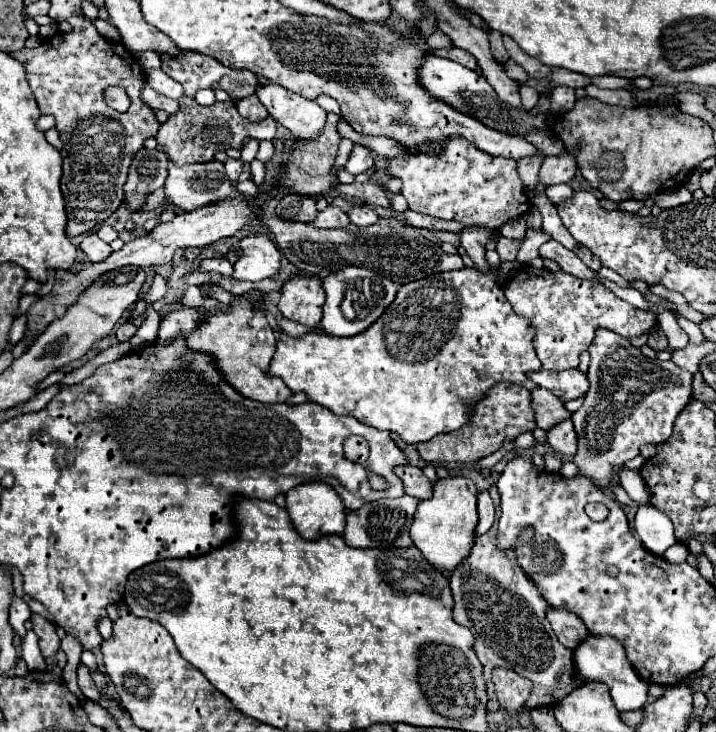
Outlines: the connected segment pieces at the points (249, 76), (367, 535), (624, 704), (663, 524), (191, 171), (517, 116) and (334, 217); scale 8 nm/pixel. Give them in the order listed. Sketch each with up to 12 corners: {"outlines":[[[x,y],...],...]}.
{"outlines":[[[180,51],[168,57],[168,73],[188,97],[198,89],[252,95],[258,77],[228,69],[208,55]],[[402,495],[346,515],[350,547],[410,547],[418,499]],[[616,639],[574,649],[584,679],[608,685],[618,711],[644,707],[642,681]],[[652,505],[638,507],[634,529],[654,555],[676,543],[672,521]],[[220,161],[170,165],[166,201],[182,211],[234,197]],[[422,57],[430,97],[502,133],[548,129],[496,97],[480,71]],[[328,205],[312,221],[316,227],[348,227],[350,217]]]}

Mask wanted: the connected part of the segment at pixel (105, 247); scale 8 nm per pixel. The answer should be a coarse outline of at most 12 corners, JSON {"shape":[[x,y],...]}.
{"shape":[[96,233],[86,235],[80,249],[92,263],[112,253]]}

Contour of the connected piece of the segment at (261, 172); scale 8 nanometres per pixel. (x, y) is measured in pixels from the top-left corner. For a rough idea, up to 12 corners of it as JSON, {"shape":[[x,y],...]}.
{"shape":[[258,159],[250,163],[252,180],[265,182],[265,164]]}

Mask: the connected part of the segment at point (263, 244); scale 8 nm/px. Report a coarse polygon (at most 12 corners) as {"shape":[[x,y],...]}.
{"shape":[[266,233],[236,241],[226,259],[238,281],[262,281],[280,269]]}

